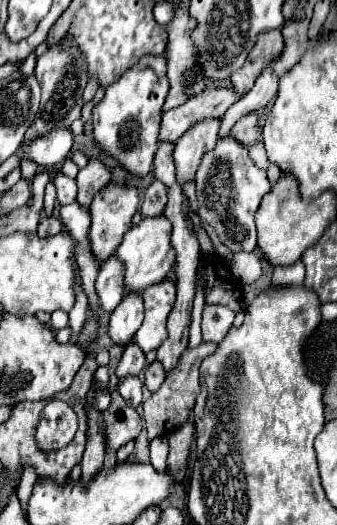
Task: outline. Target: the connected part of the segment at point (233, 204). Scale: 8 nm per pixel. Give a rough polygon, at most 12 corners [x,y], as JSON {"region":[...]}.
{"region":[[234,137],[196,173],[198,217],[254,251],[270,181]]}

